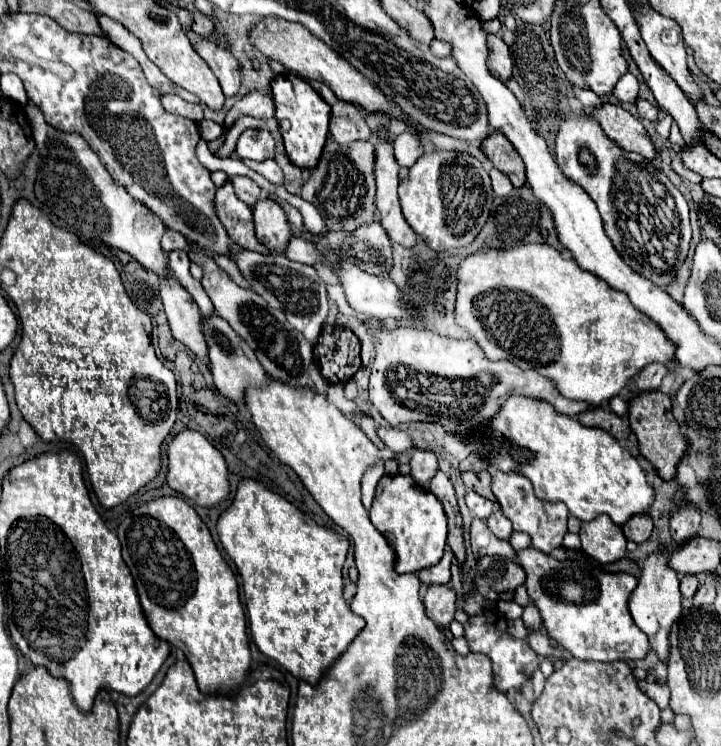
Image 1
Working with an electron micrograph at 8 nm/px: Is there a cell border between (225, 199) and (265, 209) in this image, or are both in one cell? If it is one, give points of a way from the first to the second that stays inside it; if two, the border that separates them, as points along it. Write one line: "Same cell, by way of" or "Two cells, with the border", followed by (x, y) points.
Two cells, with the border (253, 207), (256, 236), (269, 251)

